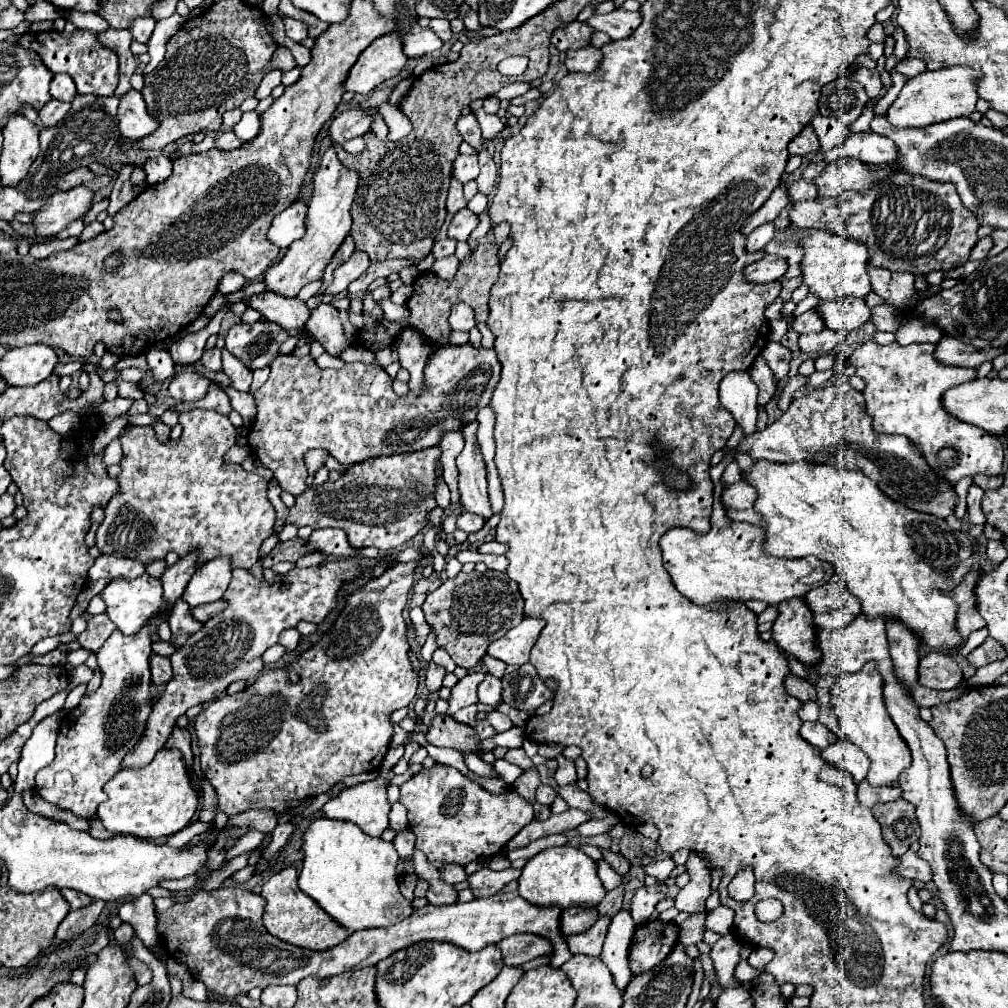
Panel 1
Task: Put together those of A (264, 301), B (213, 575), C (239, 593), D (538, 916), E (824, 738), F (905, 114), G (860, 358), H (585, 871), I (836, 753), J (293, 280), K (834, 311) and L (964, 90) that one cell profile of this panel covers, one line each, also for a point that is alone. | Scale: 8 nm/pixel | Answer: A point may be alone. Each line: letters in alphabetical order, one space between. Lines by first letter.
A
B
C
D
E
F L
G
H
I
J
K

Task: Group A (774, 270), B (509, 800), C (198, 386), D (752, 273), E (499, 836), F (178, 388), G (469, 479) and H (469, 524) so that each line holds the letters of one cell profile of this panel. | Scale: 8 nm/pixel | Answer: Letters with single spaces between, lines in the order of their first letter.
A D
B E
C F
G
H

